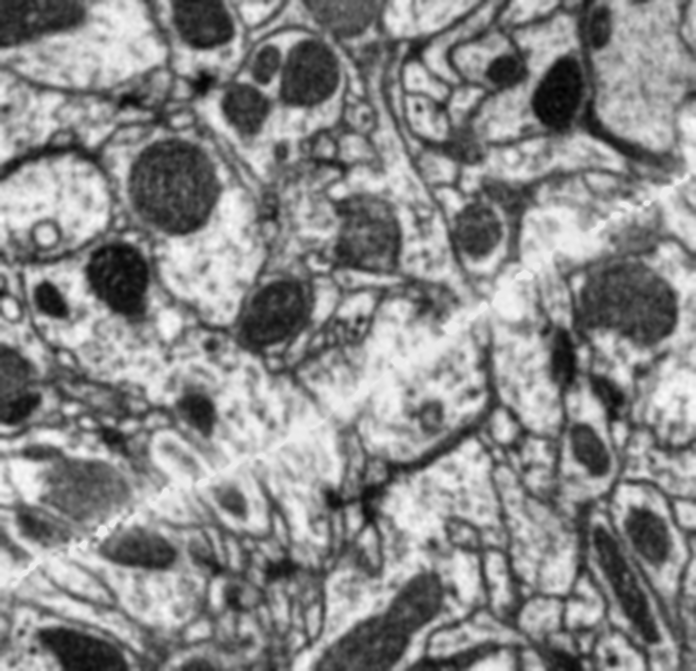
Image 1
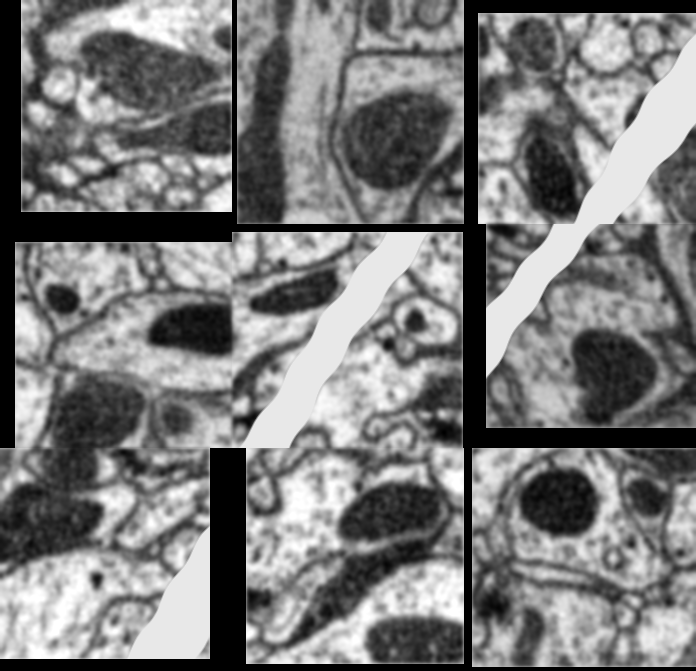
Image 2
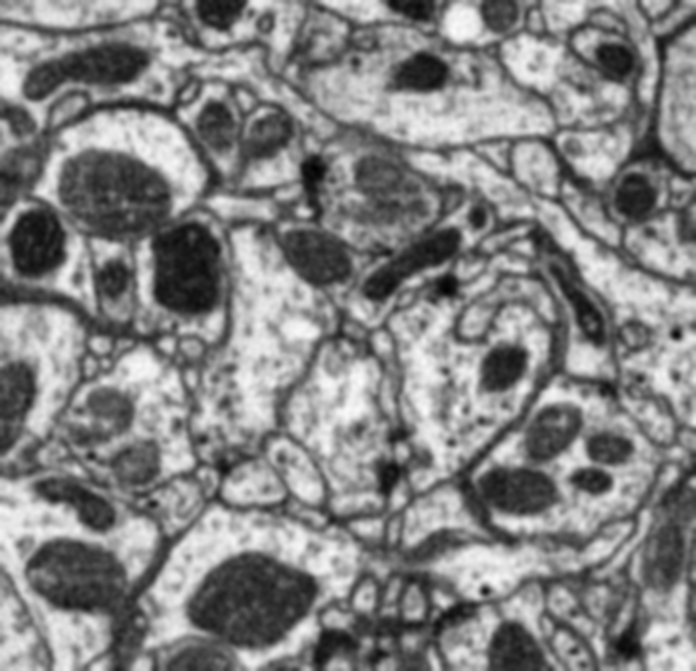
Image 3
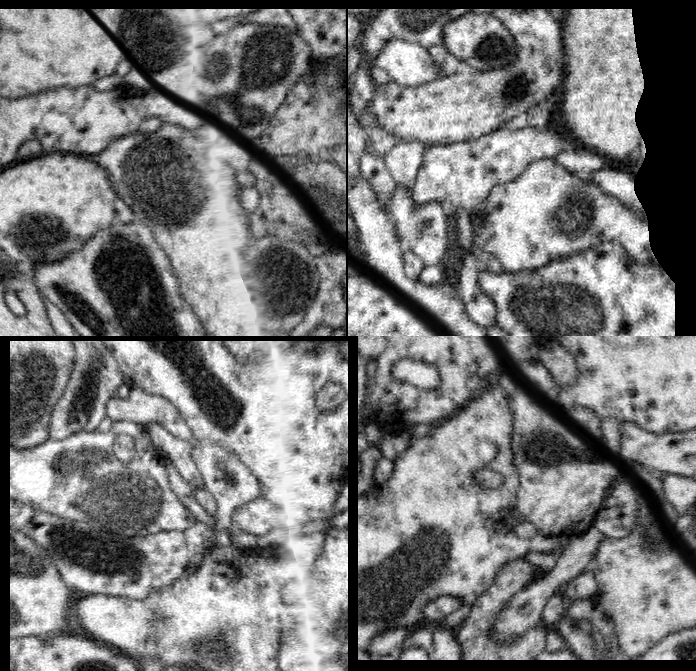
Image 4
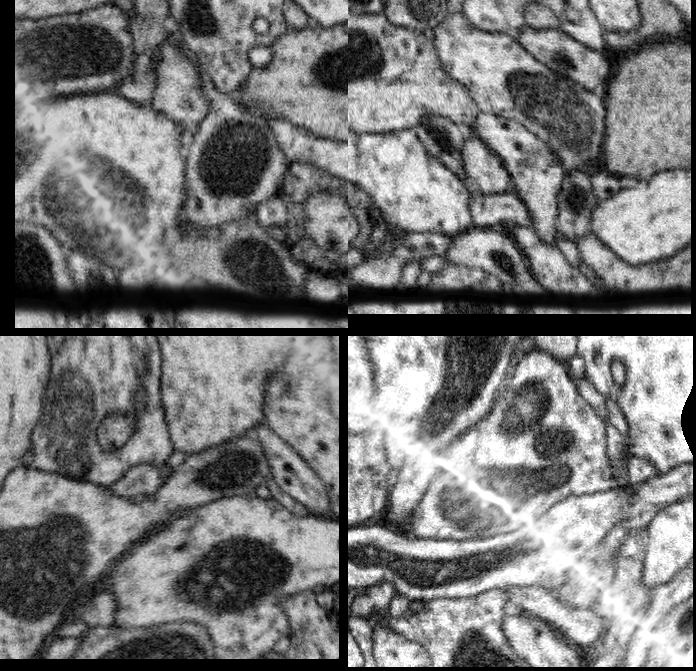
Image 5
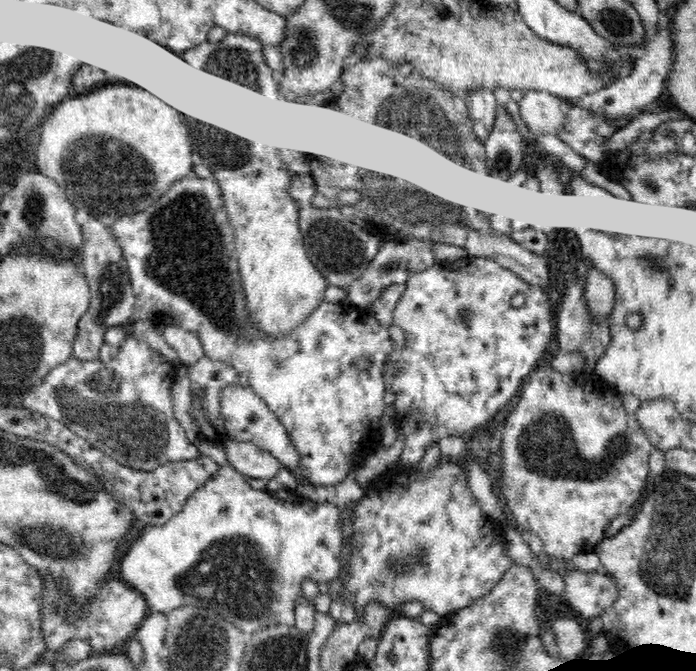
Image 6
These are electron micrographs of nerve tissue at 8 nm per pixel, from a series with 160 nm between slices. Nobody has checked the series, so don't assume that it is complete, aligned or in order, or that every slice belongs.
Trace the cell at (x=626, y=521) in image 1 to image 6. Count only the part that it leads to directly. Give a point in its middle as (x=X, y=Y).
(x=664, y=572)

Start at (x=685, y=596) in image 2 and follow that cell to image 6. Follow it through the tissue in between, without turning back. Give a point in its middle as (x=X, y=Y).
(x=125, y=410)

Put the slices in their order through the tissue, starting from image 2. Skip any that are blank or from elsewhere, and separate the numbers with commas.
2, 5, 3, 6, 4, 1

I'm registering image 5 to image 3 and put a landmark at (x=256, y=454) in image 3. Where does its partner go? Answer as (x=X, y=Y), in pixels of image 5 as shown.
(x=221, y=431)

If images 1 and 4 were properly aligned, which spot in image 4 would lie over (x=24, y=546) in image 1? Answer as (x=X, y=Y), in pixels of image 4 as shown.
(x=42, y=557)

